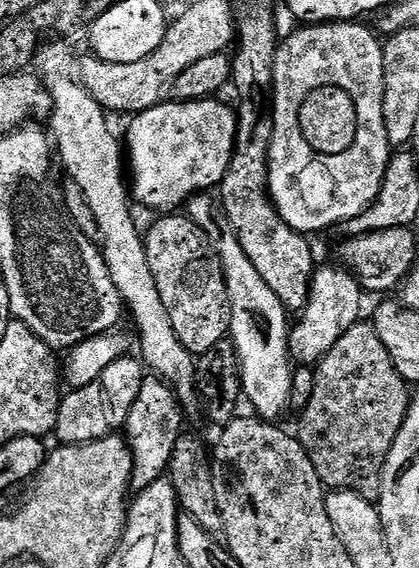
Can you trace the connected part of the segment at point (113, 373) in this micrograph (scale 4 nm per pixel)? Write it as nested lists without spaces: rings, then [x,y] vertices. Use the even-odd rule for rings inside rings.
[[[132,356],[120,357],[95,383],[82,389],[66,392],[61,398],[61,406],[57,412],[56,440],[62,445],[82,445],[95,439],[112,437],[124,426],[129,418],[131,407],[141,390],[143,365],[140,360],[132,361]]]

